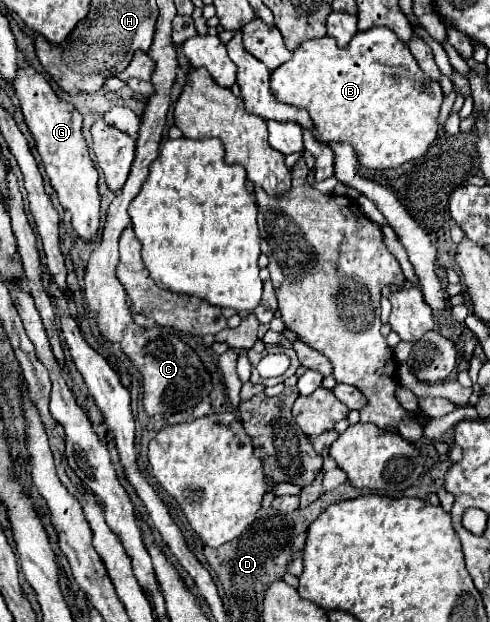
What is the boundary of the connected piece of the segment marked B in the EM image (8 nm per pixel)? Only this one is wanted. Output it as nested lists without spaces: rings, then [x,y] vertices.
[[[372,27],[352,37],[348,47],[340,49],[336,39],[322,37],[304,41],[290,61],[280,65],[272,73],[272,91],[278,101],[308,109],[314,123],[314,137],[322,143],[350,143],[362,167],[390,169],[416,159],[426,153],[438,133],[438,113],[444,101],[442,89],[436,81],[428,79],[420,71],[414,55],[406,43],[396,39],[396,33],[388,27]]]

